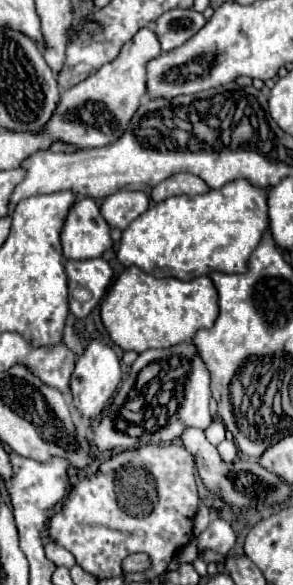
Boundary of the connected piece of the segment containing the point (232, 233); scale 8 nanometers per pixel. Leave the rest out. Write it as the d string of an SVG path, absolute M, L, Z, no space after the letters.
M236 179L226 183L222 189L212 189L202 195L170 197L162 203L150 205L150 209L122 231L116 257L124 267L136 265L154 277L176 277L182 281L192 281L196 277L210 275L212 271L244 273L248 271L248 259L268 231L268 225L268 189L256 187L248 179Z

